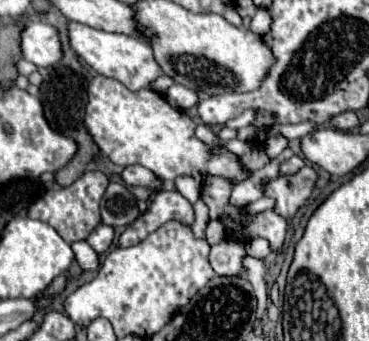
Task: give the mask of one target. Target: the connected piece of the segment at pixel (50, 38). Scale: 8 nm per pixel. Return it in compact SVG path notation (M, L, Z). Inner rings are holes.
M40 19L26 21L22 33L22 55L38 67L56 65L64 55L58 29Z

